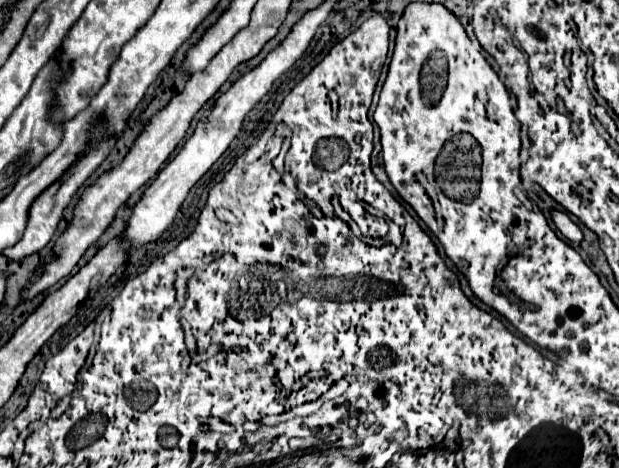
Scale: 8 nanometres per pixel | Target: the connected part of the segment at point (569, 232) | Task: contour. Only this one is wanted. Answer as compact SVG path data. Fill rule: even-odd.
M551 210L551 218L553 218L557 230L559 230L567 240L571 240L571 242L575 242L575 244L581 242L583 234L581 234L579 226L577 226L565 212L561 212L561 210Z

